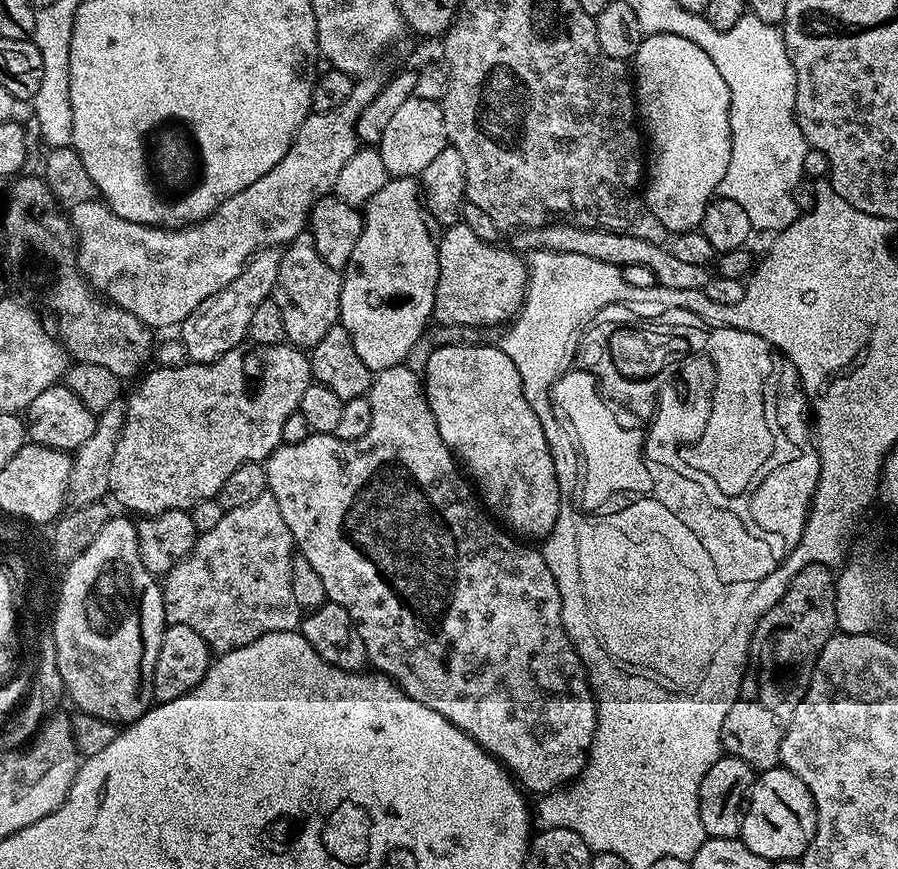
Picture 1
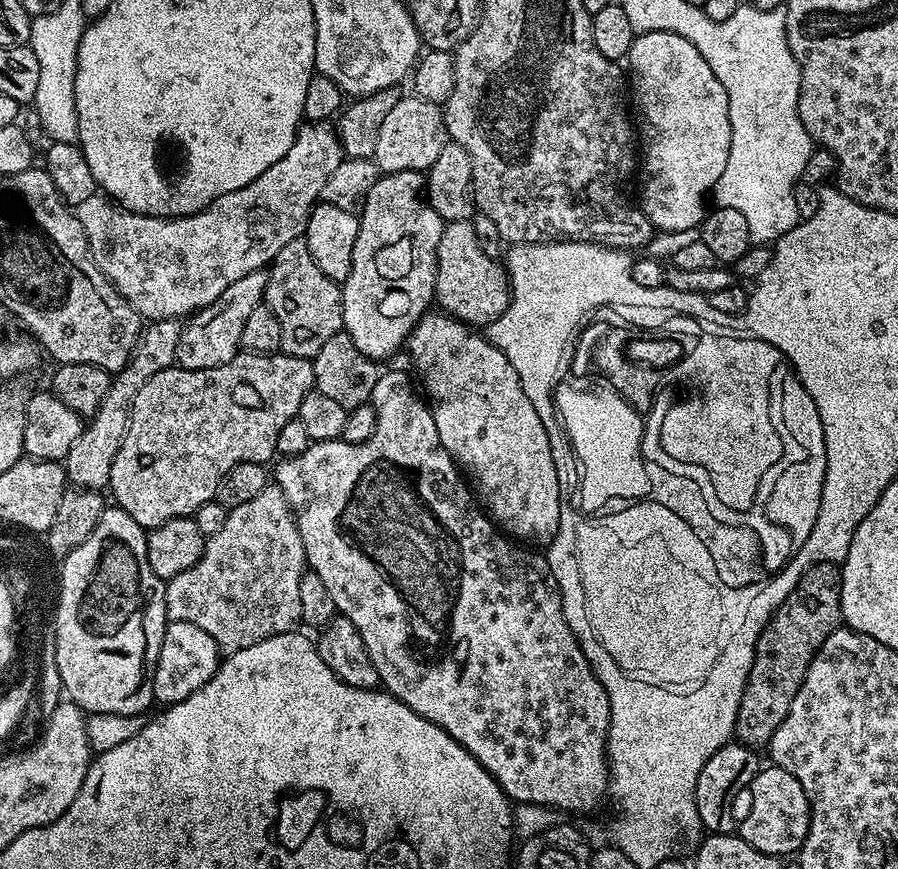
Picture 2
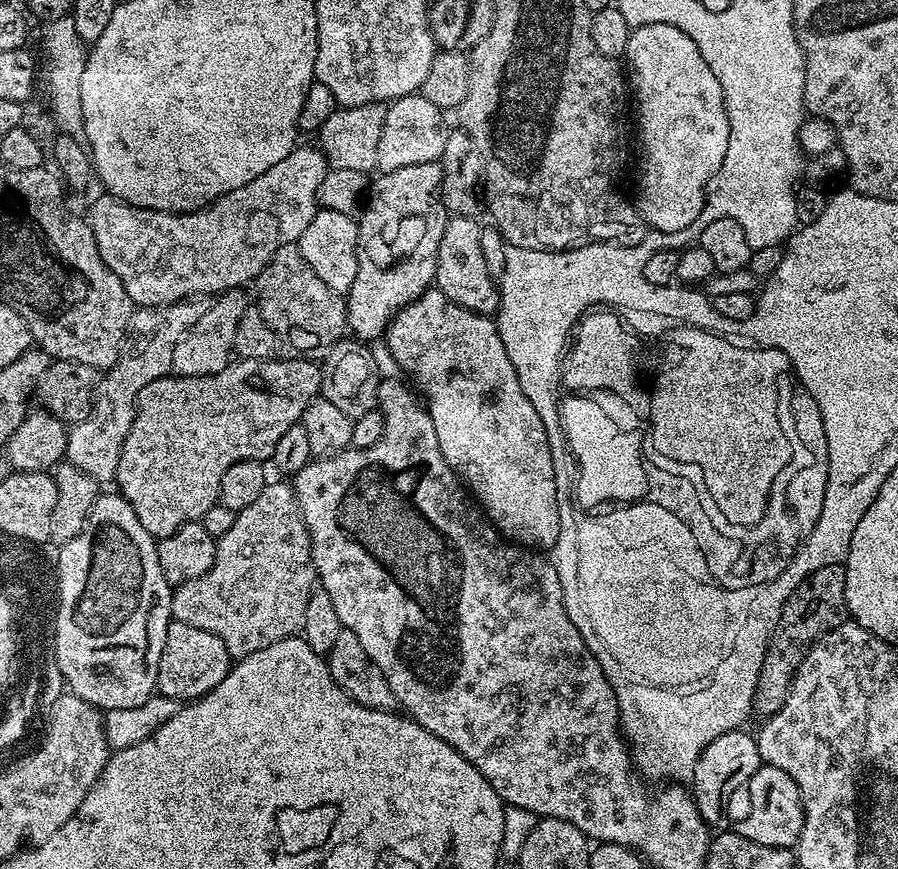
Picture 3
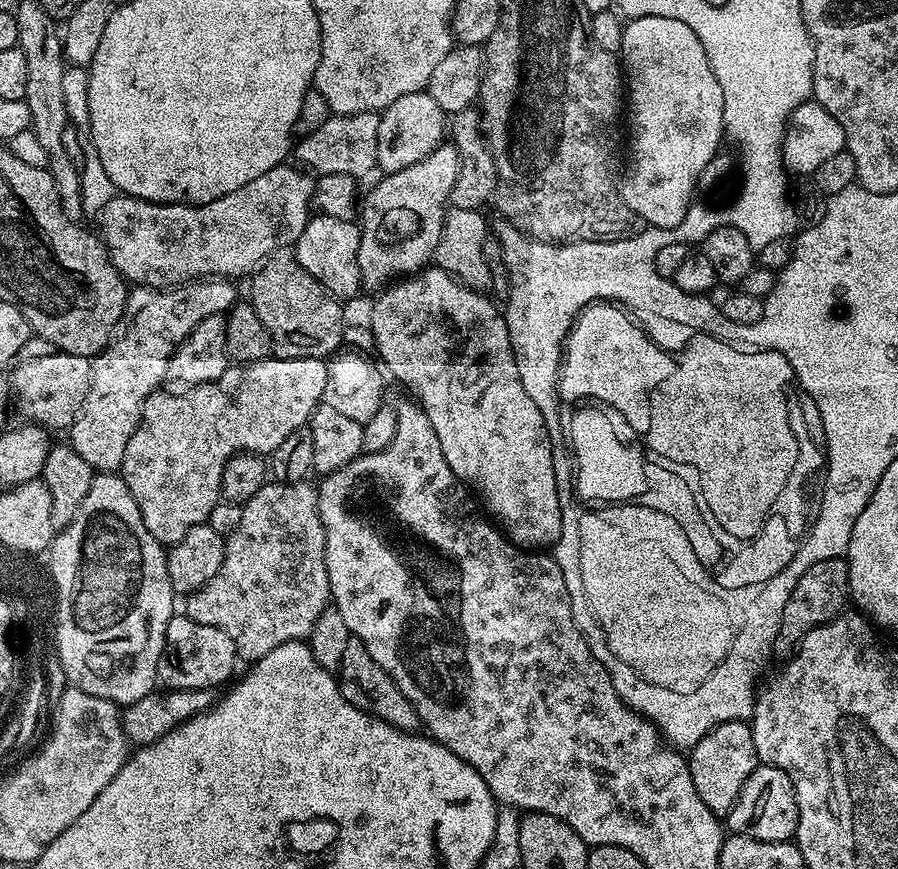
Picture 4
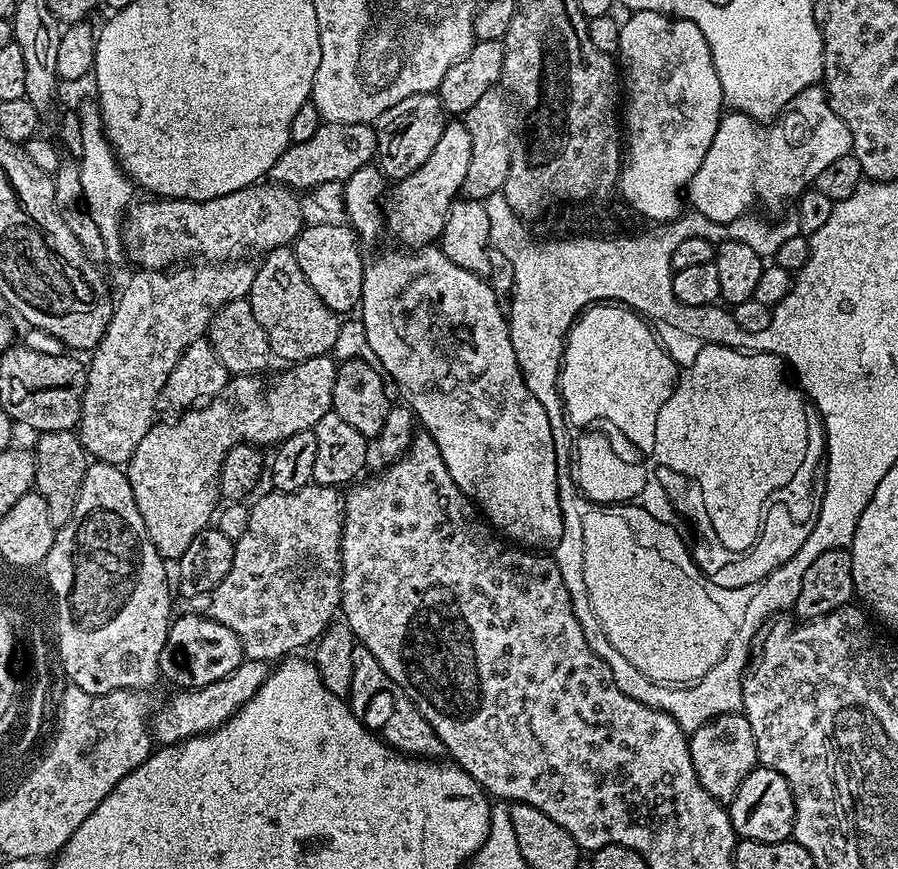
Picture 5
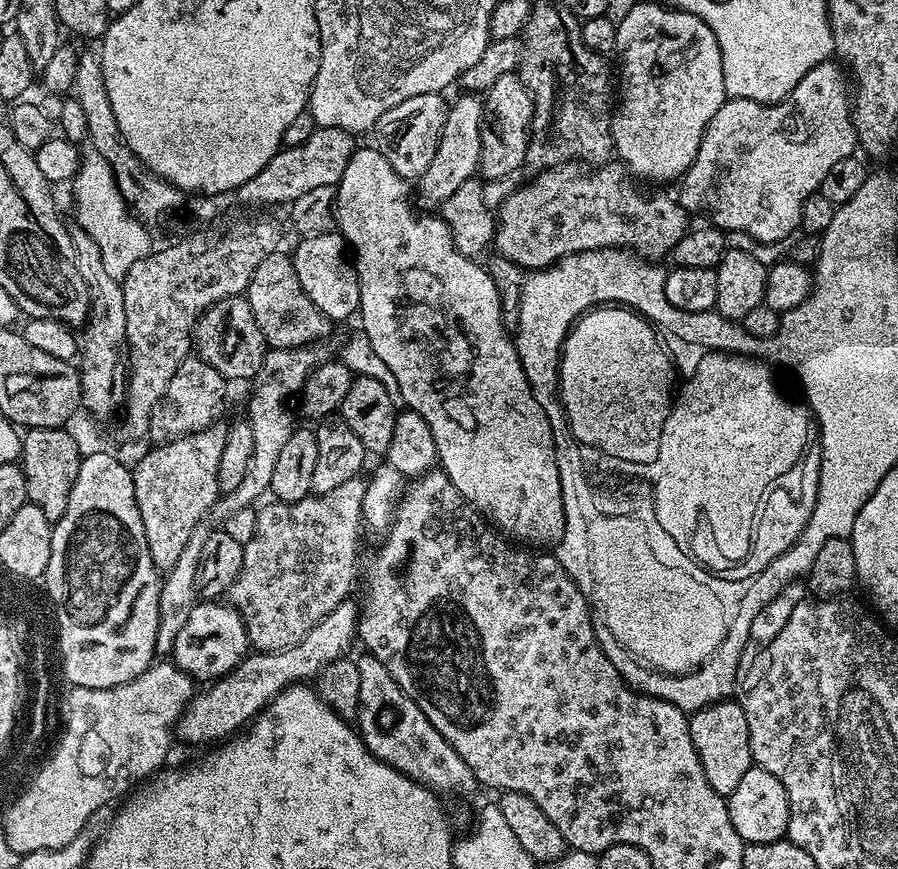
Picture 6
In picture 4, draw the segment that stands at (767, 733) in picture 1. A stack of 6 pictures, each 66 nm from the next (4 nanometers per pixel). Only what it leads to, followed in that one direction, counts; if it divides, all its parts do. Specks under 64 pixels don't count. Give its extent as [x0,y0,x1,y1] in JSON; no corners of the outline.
[775,559,849,653]

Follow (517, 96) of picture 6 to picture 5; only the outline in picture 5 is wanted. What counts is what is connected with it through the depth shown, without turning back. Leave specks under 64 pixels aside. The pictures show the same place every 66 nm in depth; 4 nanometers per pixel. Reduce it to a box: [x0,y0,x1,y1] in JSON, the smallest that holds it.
[462,87,512,200]

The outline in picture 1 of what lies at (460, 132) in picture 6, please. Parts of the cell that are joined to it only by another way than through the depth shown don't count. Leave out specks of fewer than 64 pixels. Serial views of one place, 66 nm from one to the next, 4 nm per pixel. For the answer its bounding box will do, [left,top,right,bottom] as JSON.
[339,177,438,374]

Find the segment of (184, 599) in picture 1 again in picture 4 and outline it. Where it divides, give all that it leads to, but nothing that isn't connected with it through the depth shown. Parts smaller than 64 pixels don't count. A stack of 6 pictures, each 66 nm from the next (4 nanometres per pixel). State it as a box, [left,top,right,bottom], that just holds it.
[183,482,332,662]

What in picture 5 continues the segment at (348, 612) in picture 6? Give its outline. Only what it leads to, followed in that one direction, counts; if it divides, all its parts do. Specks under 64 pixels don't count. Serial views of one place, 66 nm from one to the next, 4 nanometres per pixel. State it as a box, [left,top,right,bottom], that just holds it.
[150,658,269,746]

